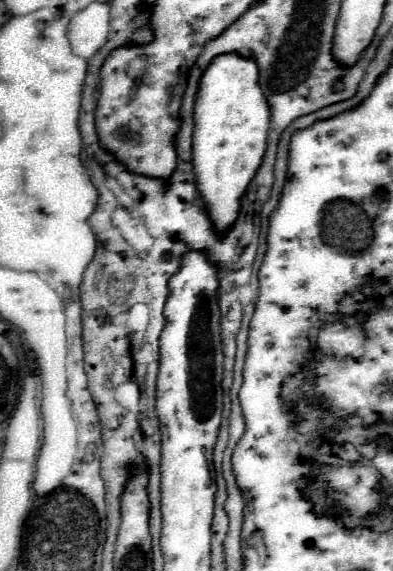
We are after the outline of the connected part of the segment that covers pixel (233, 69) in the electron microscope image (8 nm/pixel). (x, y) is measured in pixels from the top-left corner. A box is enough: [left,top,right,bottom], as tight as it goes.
[193,52,271,232]

